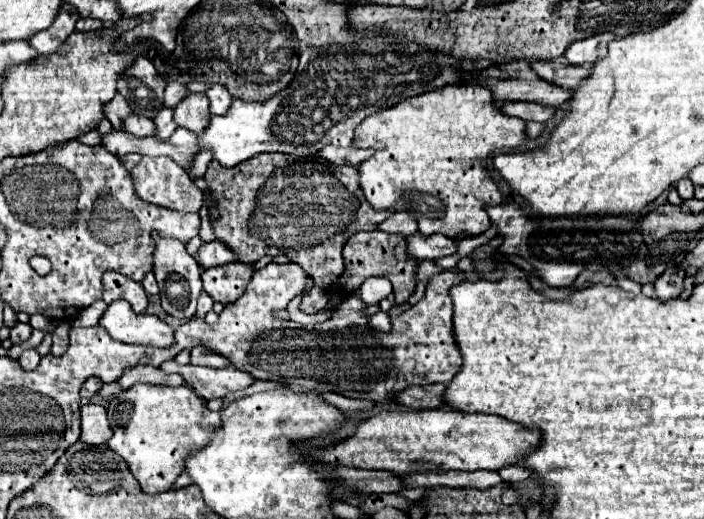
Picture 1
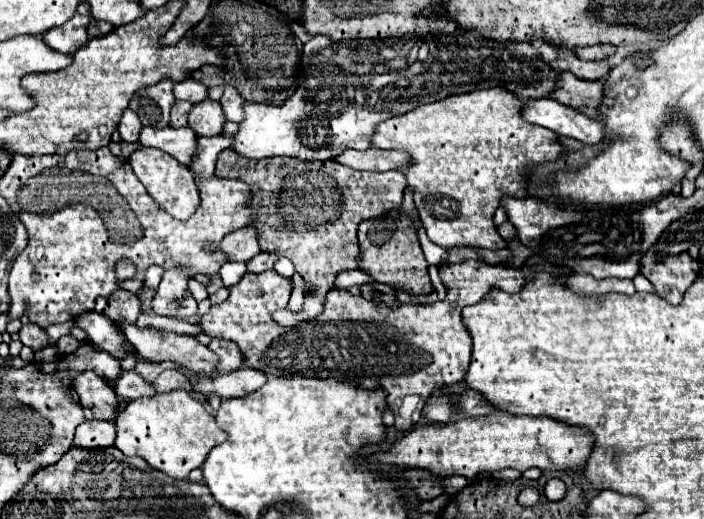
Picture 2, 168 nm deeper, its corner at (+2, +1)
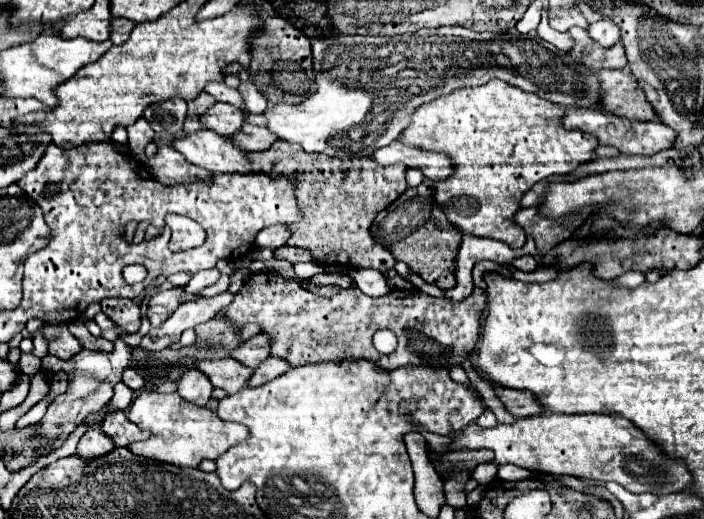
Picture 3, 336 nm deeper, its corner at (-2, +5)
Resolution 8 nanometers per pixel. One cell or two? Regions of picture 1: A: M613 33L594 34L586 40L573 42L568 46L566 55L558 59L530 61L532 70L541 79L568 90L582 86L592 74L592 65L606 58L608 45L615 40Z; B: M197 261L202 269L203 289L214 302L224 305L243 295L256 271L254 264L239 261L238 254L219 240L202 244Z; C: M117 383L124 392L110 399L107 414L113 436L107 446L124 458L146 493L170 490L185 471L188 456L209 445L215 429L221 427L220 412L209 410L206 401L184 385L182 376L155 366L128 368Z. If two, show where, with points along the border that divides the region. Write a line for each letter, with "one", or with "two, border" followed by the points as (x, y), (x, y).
A: two, border (564, 56), (570, 63), (585, 65), (590, 68)
B: two, border (238, 261), (230, 261), (202, 270)
C: two, border (183, 385), (172, 386), (139, 382), (124, 389)

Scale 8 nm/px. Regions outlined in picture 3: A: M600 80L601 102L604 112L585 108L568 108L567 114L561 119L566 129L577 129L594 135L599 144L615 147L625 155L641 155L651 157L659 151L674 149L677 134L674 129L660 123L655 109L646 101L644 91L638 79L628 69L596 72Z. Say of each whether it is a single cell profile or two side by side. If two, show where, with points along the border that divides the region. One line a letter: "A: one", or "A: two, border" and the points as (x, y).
A: two, border (604, 112), (608, 111), (625, 117), (628, 120), (656, 120)

